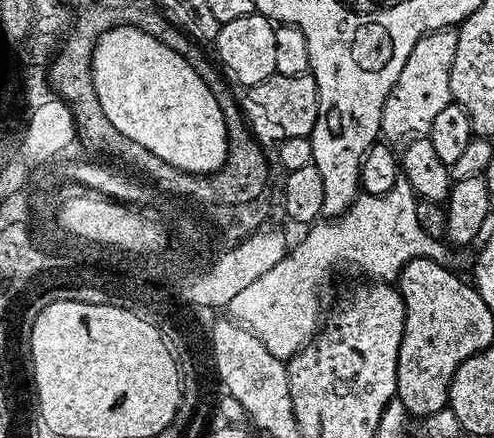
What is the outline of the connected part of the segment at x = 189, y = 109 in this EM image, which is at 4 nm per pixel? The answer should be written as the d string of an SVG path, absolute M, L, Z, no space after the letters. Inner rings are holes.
M114 25L97 41L96 48L93 49L92 53L91 69L93 85L96 86L101 109L105 109L105 117L109 117L109 121L113 121L113 125L117 125L117 129L121 129L121 133L125 133L125 137L137 141L137 145L149 149L149 153L161 157L163 163L173 165L179 171L187 171L191 175L209 175L223 170L223 163L227 159L227 126L225 125L225 117L223 116L221 105L217 105L217 97L213 97L211 87L205 85L203 75L200 72L195 72L198 71L196 64L185 61L185 57L181 57L181 53L169 49L167 45L163 45L161 41L149 33L145 33L139 27Z

